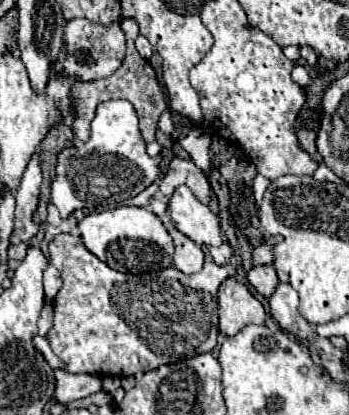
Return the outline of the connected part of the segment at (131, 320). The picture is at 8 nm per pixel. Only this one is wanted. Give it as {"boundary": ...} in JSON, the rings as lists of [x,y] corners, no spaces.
{"boundary":[[[58,234],[50,242],[50,264],[58,268],[58,272],[62,274],[62,282],[64,282],[62,288],[60,288],[60,292],[58,292],[58,296],[54,298],[54,322],[52,322],[52,328],[46,334],[46,340],[48,340],[50,348],[64,362],[64,370],[66,372],[74,372],[74,374],[86,372],[86,374],[94,374],[94,376],[116,376],[116,378],[132,376],[136,372],[148,372],[148,370],[158,368],[162,364],[174,364],[178,360],[192,358],[196,354],[212,352],[214,346],[216,346],[216,336],[218,336],[218,288],[220,288],[220,284],[226,278],[236,276],[236,264],[234,264],[234,260],[230,260],[224,266],[216,266],[216,262],[208,260],[204,264],[202,272],[190,274],[190,276],[184,274],[184,272],[180,272],[180,270],[176,270],[176,268],[166,268],[166,270],[160,270],[156,274],[140,274],[140,276],[122,274],[122,272],[116,272],[116,270],[108,268],[104,262],[100,262],[92,252],[86,250],[86,246],[80,242],[80,238],[72,236],[72,234]]]}

